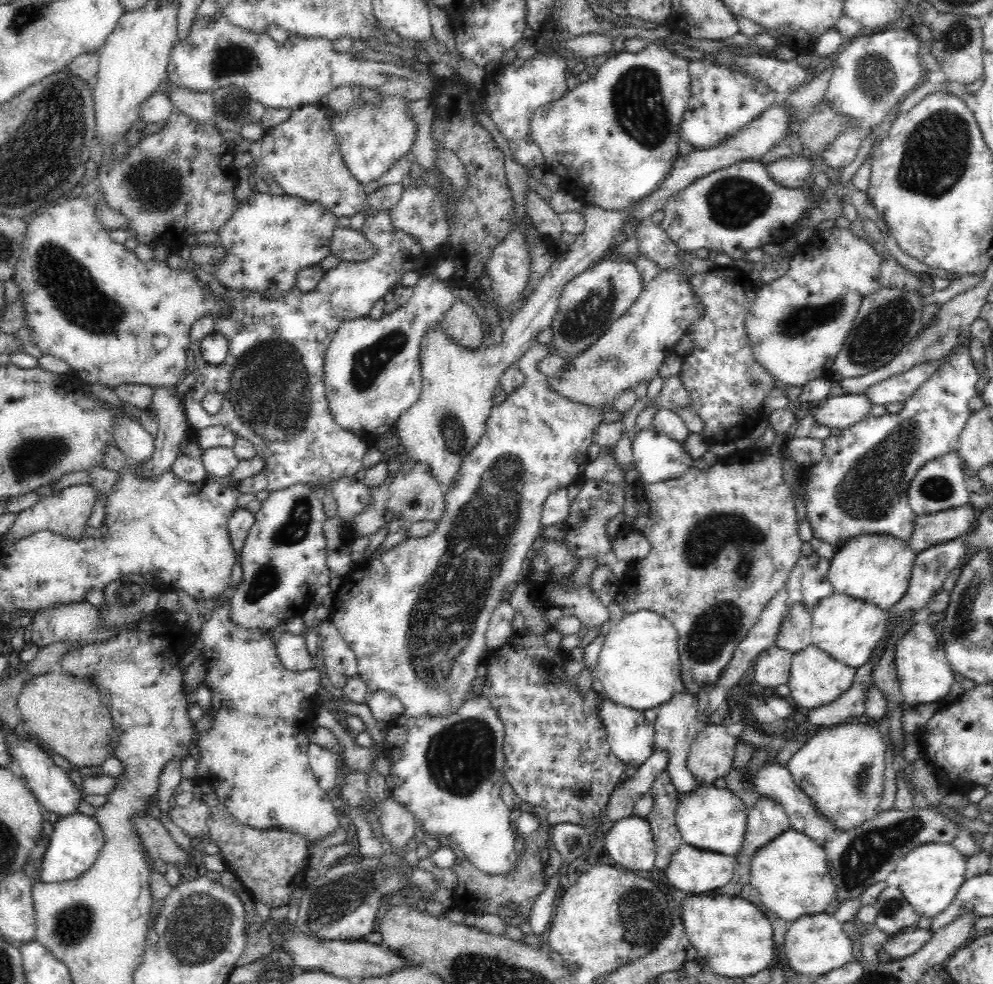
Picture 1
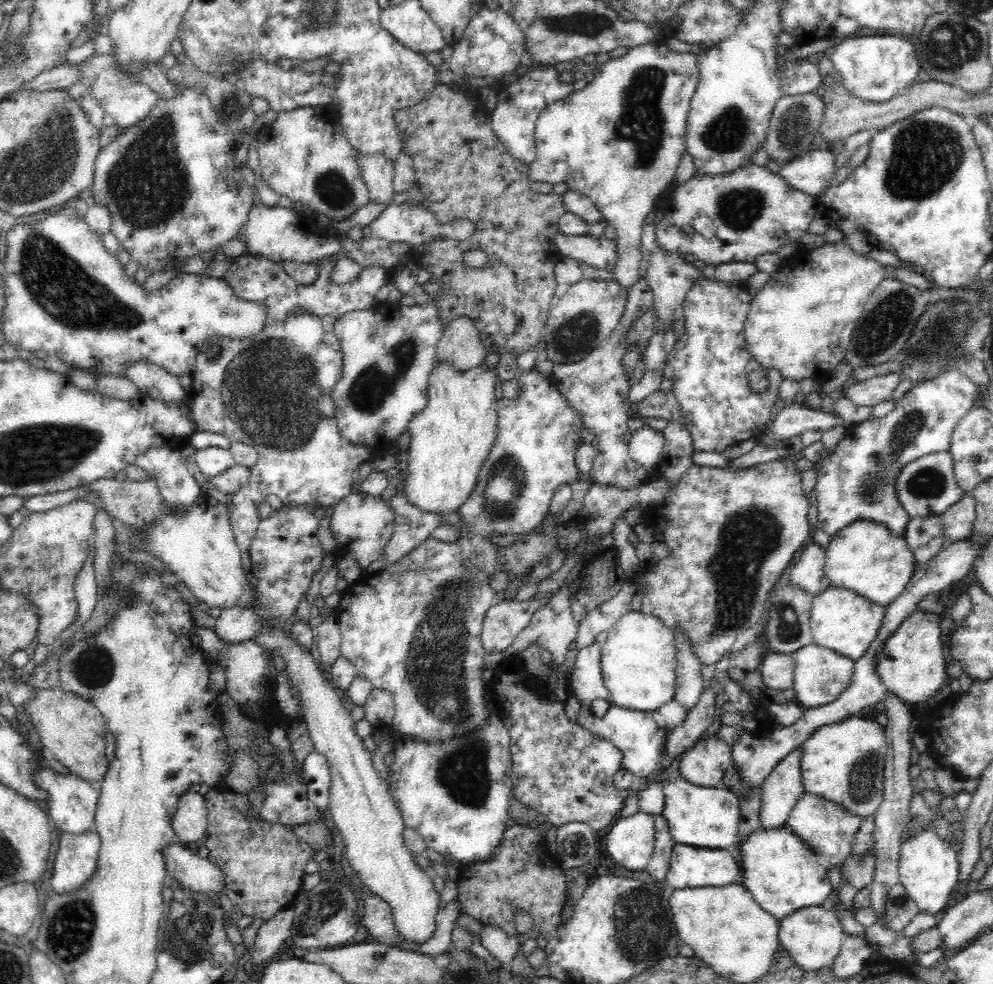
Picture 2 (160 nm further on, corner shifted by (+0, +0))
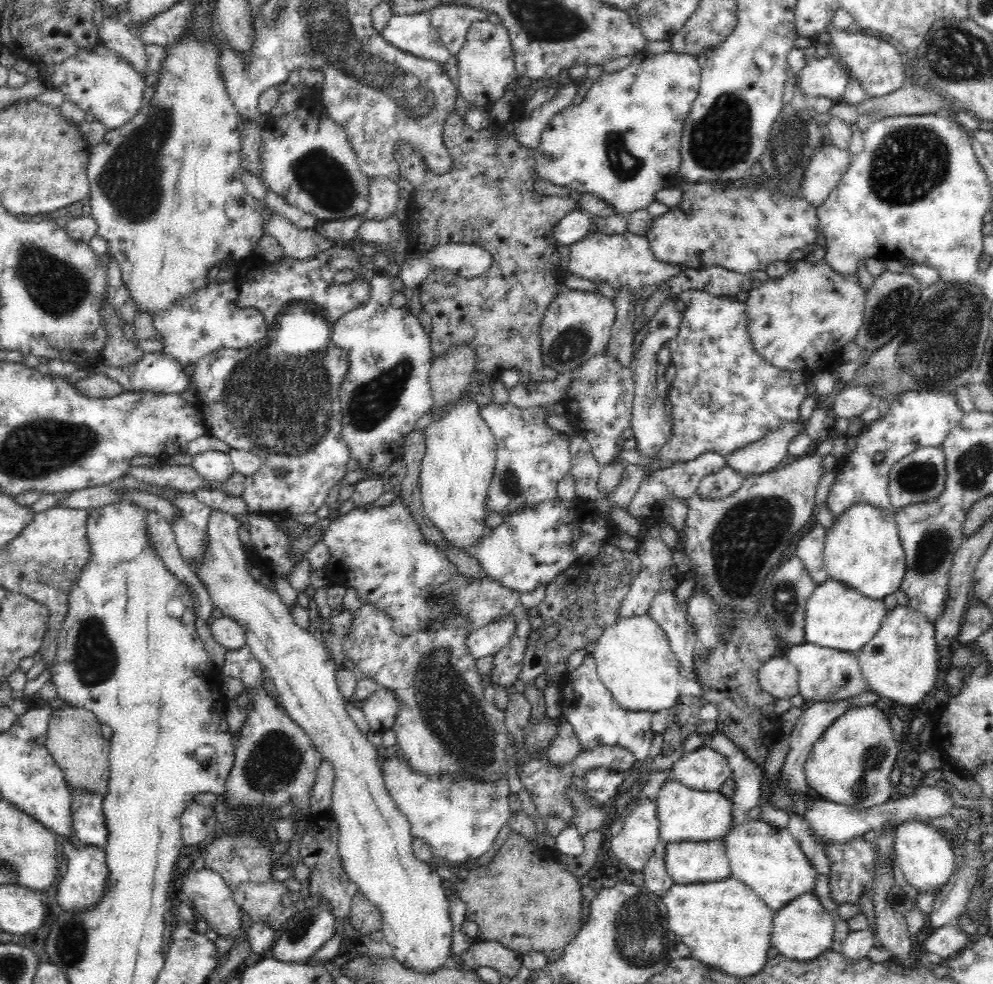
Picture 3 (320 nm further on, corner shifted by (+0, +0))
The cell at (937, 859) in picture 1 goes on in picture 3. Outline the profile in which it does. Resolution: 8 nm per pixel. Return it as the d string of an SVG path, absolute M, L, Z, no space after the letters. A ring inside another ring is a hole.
M910 821L896 826L894 840L892 840L893 852L896 853L896 862L902 869L906 882L912 884L919 892L934 892L954 872L957 863L957 850L950 843L951 834L936 830L928 823L922 821Z

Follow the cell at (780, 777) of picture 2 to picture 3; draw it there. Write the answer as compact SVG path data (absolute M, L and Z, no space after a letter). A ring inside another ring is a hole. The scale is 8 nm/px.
M851 698L807 704L789 736L790 749L781 767L787 786L798 794L807 794L804 764L821 734L845 712L856 707Z

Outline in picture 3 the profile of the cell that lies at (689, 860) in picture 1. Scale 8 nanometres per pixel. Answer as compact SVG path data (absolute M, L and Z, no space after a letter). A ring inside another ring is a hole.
M723 839L664 844L664 866L676 884L724 880L731 874Z

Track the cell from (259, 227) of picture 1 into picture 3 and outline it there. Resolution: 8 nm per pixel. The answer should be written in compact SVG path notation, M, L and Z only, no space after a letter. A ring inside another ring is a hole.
M268 211L264 221L264 232L276 238L282 246L284 257L296 260L314 257L318 252L335 244L324 238L324 235L318 234L314 228L296 228L284 215L276 211Z

